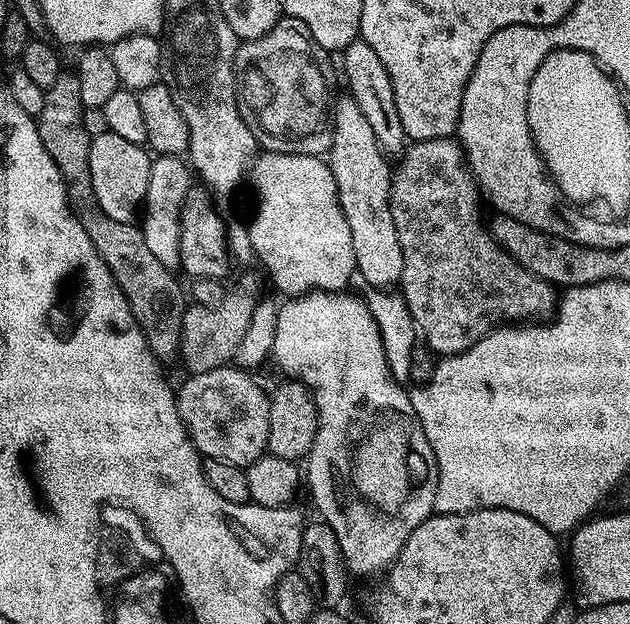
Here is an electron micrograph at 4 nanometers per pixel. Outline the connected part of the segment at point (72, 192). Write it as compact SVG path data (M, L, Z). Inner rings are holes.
M63 71L55 83L45 90L43 111L35 119L37 130L43 139L43 147L47 147L47 155L55 159L55 167L65 180L65 190L69 192L69 205L73 213L83 223L83 231L95 243L95 251L107 263L111 275L121 284L123 295L131 307L131 315L139 323L143 335L147 339L147 347L155 354L158 361L176 362L181 352L181 324L187 308L187 293L181 290L177 282L177 273L163 267L154 253L147 248L147 239L143 239L143 231L137 223L119 223L111 219L99 207L99 199L95 199L95 191L91 187L91 163L89 162L89 142L87 127L83 127L85 104L79 95L79 79L76 72Z

